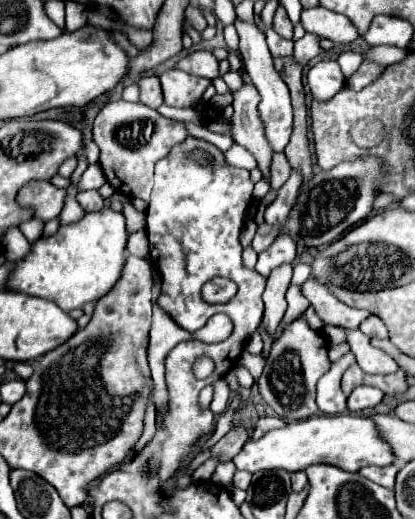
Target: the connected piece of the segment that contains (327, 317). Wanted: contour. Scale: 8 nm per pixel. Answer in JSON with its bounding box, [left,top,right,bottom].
[302,278,370,328]

